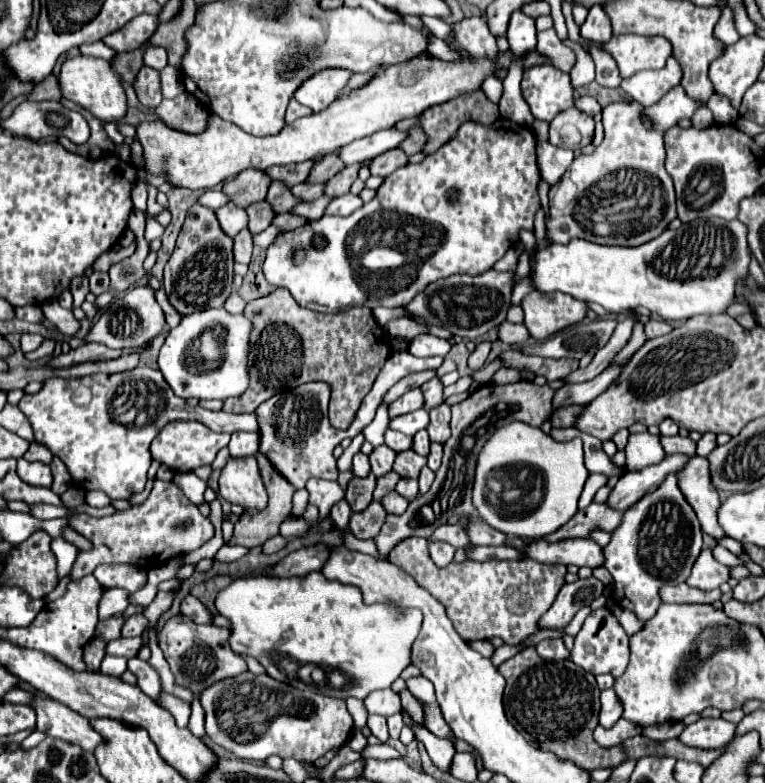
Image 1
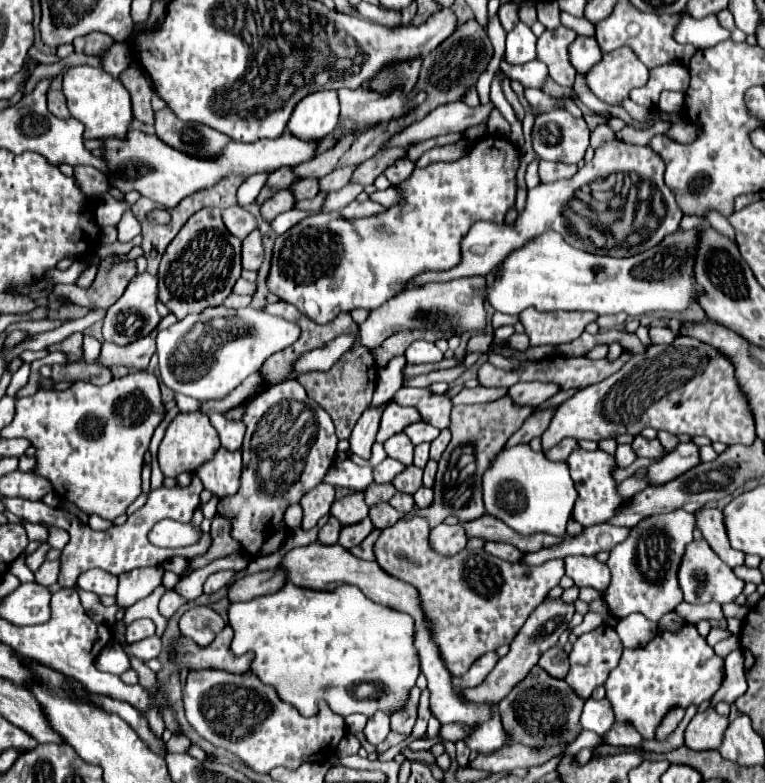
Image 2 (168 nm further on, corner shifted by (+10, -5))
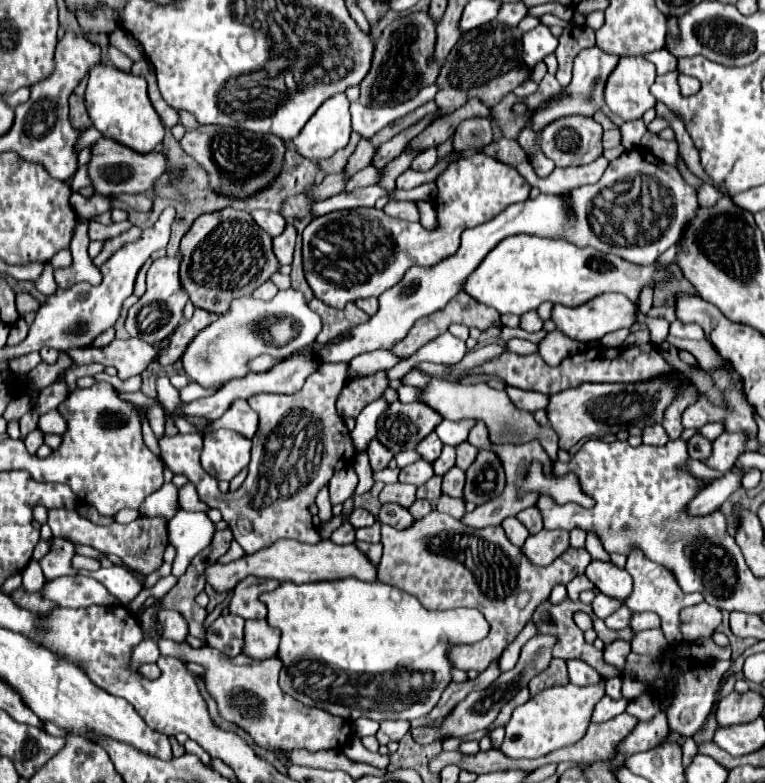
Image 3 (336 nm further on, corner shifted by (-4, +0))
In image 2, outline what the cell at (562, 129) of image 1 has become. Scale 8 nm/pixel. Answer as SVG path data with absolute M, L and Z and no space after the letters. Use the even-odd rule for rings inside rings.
M566 110L540 114L532 128L534 152L542 160L578 164L588 148L588 134L584 118L574 118Z

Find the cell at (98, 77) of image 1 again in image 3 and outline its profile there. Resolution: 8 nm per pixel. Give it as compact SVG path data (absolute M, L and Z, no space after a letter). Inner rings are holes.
M110 63L96 65L94 69L90 69L90 77L88 77L86 109L88 109L90 121L102 133L102 137L114 139L142 155L150 153L162 145L166 129L148 99L144 77L124 73Z

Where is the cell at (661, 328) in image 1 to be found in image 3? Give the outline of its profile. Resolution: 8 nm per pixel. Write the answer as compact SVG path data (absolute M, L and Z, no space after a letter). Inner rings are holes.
M674 321L670 325L670 335L680 337L680 339L704 339L706 337L700 325L696 325L696 323L686 325L686 323L680 323L680 321Z

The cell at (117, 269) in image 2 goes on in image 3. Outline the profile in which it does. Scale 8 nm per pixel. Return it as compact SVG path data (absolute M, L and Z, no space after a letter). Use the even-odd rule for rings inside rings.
M149 258L148 261L146 261L146 263L141 267L140 271L138 272L133 293L137 297L141 297L146 291L146 275L152 262L153 260Z

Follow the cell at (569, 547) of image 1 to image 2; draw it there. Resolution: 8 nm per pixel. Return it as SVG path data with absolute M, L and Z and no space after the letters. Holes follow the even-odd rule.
M566 556L564 566L566 566L566 574L580 588L582 586L592 586L598 592L602 592L610 584L608 566L598 562L594 556Z

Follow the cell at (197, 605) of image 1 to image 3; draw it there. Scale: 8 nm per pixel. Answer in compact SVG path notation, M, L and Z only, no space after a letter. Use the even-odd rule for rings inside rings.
M238 615L218 617L206 631L208 645L226 657L238 657L244 649L244 619Z

